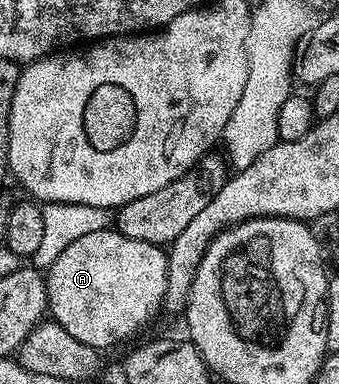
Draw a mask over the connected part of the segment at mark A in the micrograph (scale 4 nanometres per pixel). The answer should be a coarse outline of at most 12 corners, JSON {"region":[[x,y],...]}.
{"region":[[117,228],[45,271],[49,317],[99,352],[163,309],[163,247]]}

